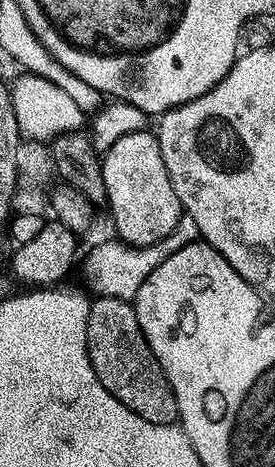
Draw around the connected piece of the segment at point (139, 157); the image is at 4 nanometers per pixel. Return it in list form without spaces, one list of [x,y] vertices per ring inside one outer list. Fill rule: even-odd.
[[[150,129],[121,136],[105,151],[101,161],[115,233],[127,241],[128,247],[144,248],[154,242],[155,245],[162,243],[164,238],[180,229],[179,217],[182,219],[185,211],[177,192],[173,192],[173,180],[169,180],[169,172],[161,156],[161,144]]]

